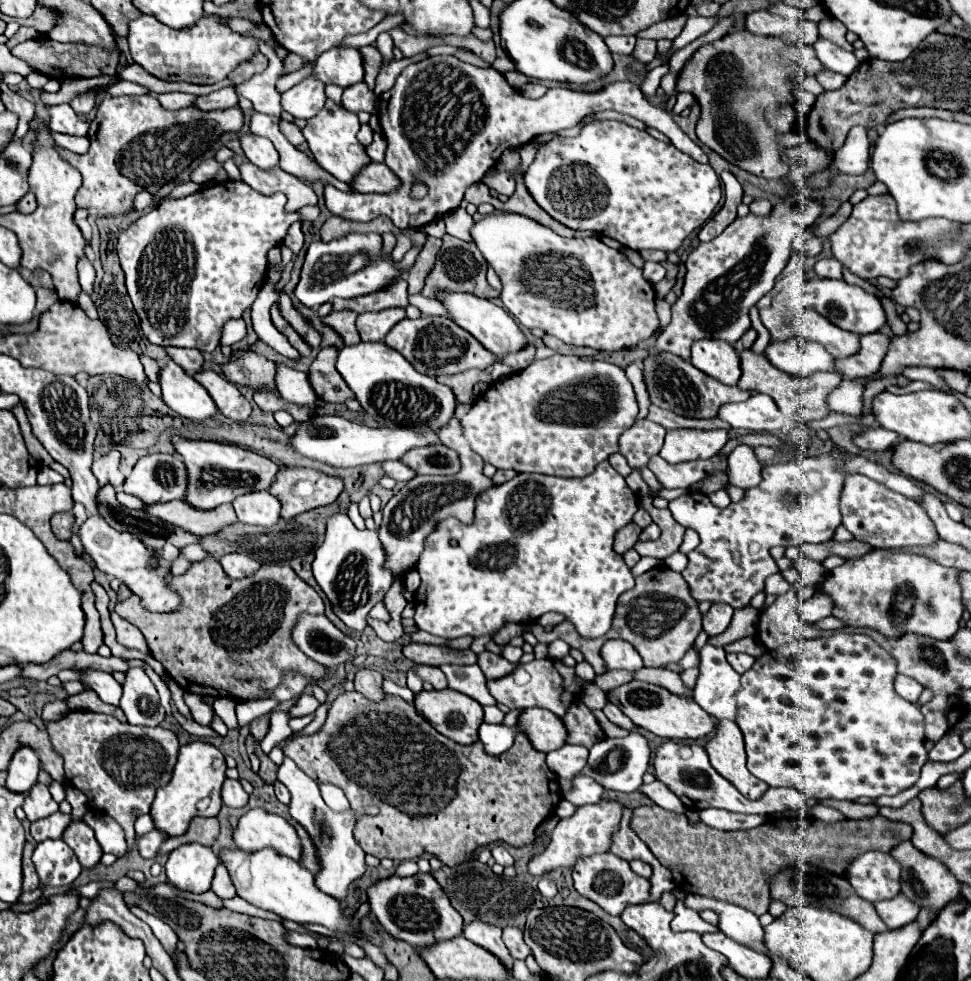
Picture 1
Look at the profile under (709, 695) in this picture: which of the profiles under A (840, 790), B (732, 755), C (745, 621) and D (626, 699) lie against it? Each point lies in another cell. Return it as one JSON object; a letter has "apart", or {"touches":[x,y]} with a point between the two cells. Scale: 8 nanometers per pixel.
{"A":{"touches":[734,698]},"B":{"touches":[726,718]},"C":{"touches":[714,645]},"D":{"touches":[703,708]}}

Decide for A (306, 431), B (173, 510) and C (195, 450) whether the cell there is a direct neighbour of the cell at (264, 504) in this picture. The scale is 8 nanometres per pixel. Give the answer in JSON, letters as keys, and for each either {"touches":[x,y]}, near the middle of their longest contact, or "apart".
{"A":"apart","B":{"touches":[234,511]},"C":{"touches":[248,493]}}

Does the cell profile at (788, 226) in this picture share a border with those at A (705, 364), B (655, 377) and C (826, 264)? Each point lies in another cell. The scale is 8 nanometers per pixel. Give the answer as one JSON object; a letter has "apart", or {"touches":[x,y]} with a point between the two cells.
{"A":{"touches":[708,337]},"B":{"touches":[673,353]},"C":"apart"}

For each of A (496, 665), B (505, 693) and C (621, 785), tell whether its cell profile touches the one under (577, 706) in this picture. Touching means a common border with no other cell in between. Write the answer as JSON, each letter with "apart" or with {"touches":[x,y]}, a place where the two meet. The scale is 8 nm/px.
{"A":"apart","B":{"touches":[568,706]},"C":{"touches":[597,741]}}

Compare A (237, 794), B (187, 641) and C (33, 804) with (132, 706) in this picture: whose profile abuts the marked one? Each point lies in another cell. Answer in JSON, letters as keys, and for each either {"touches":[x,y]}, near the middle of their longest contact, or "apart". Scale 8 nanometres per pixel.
{"A":"apart","B":"apart","C":"apart"}

